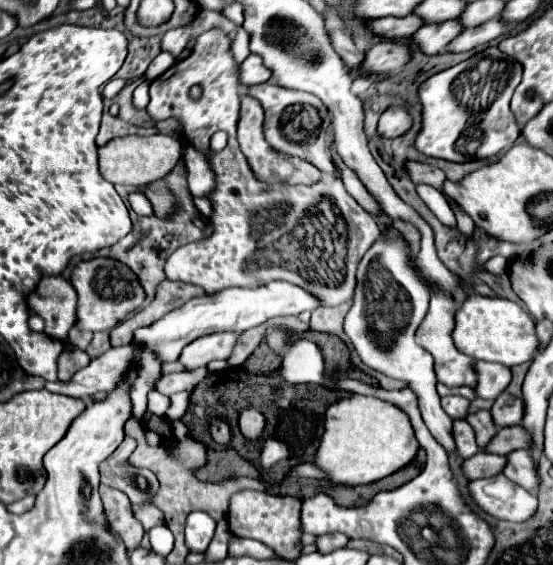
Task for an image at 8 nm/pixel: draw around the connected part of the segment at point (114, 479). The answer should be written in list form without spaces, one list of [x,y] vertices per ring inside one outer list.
[[[126,435],[124,441],[122,441],[122,445],[114,451],[114,455],[112,455],[110,459],[106,459],[104,463],[100,463],[100,483],[124,491],[124,493],[130,497],[130,503],[134,505],[134,517],[136,517],[136,519],[142,523],[142,527],[148,531],[148,529],[152,529],[152,527],[164,523],[162,511],[152,505],[152,497],[154,497],[156,491],[158,491],[158,479],[156,479],[156,475],[154,475],[152,471],[148,471],[148,469],[134,469],[134,467],[126,465],[126,459],[130,457],[130,453],[132,453],[134,449],[136,449],[136,441]]]

